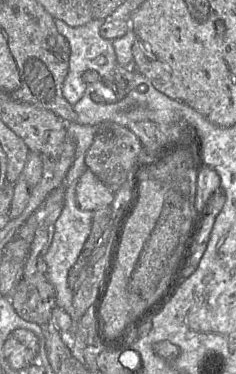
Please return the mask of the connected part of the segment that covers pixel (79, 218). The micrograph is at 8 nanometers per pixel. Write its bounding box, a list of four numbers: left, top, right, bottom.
[45,187,93,318]

